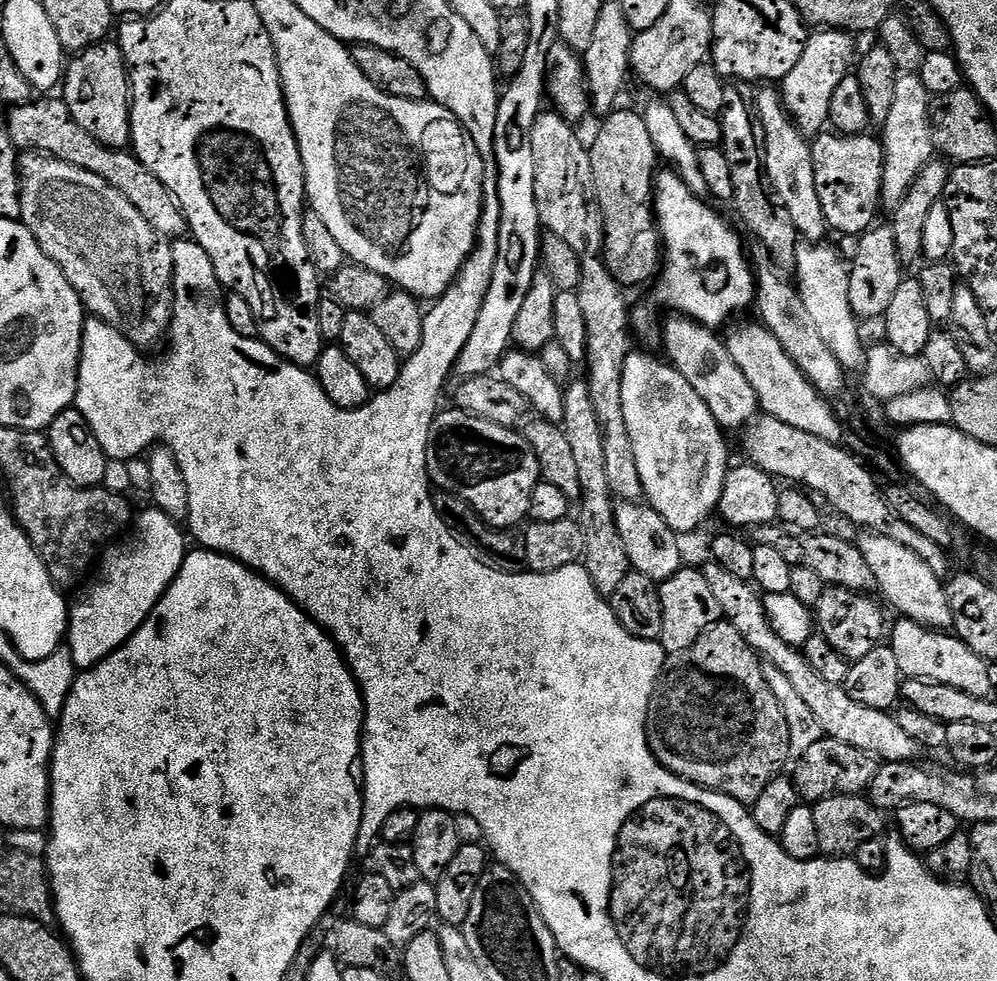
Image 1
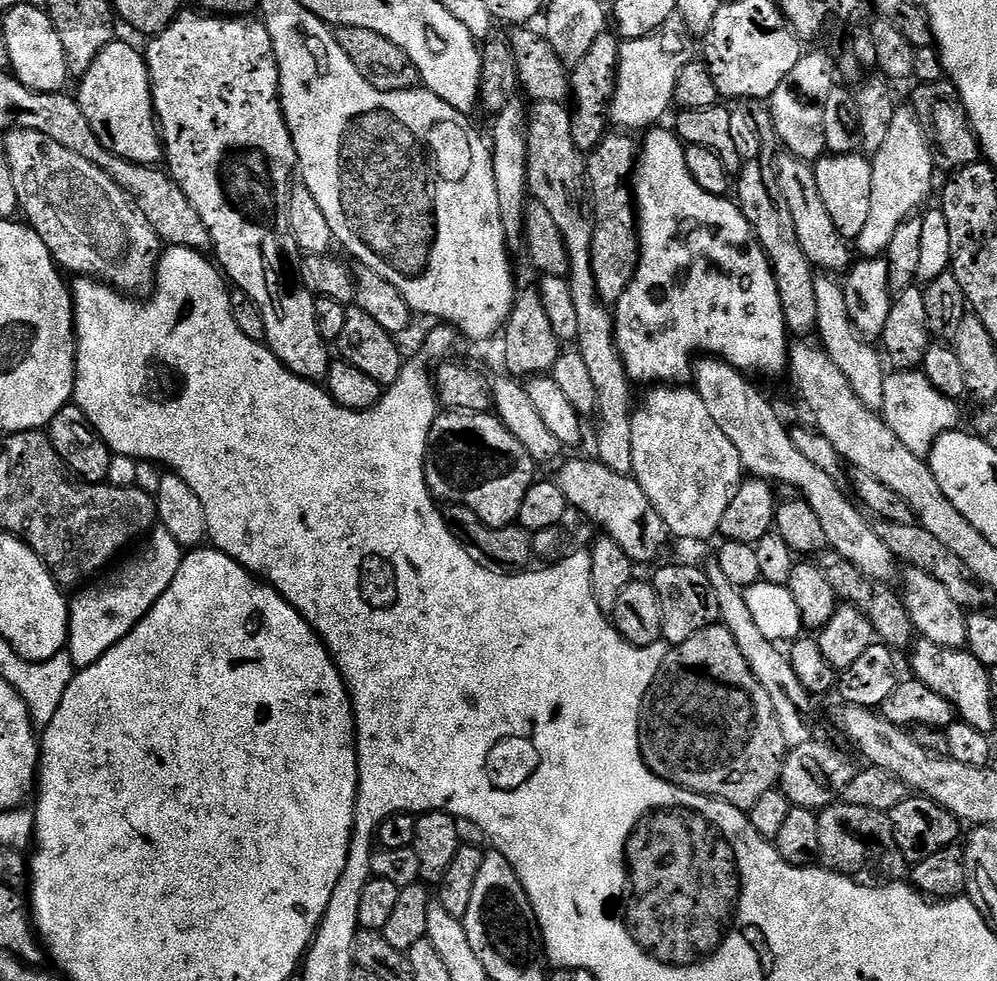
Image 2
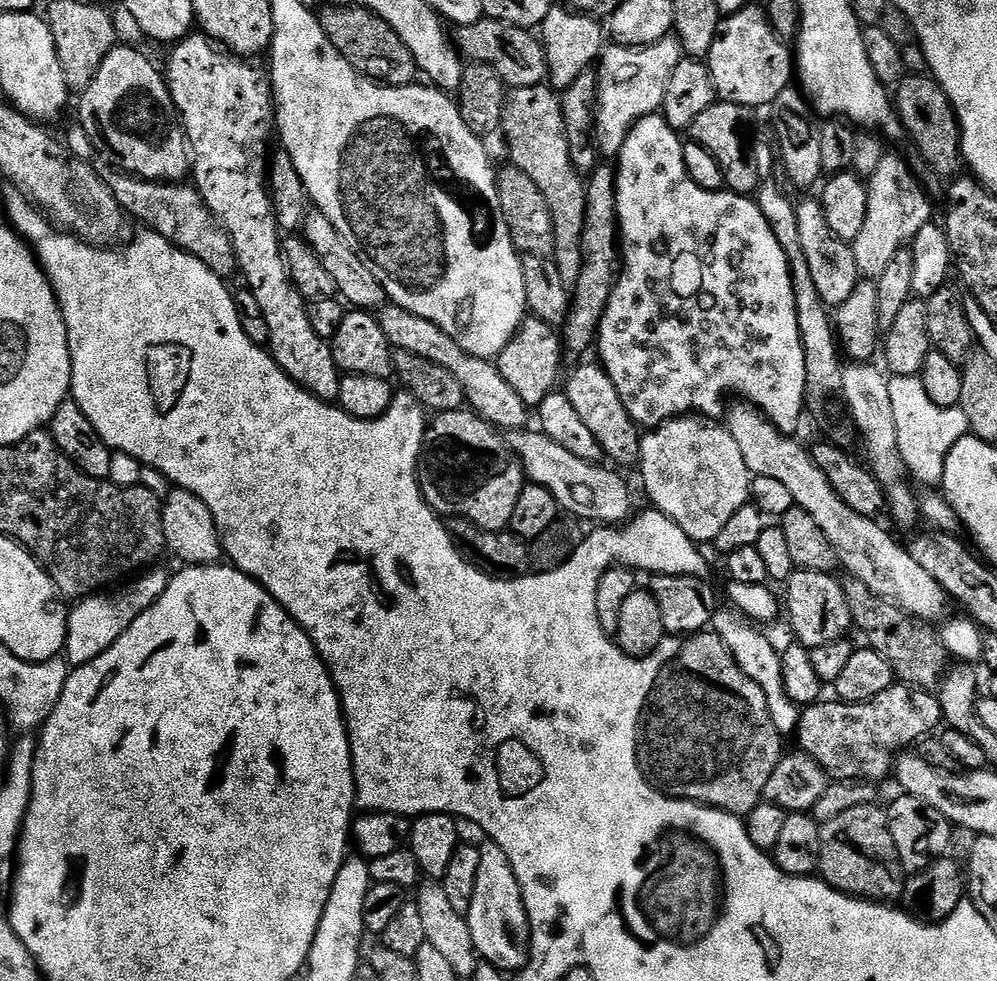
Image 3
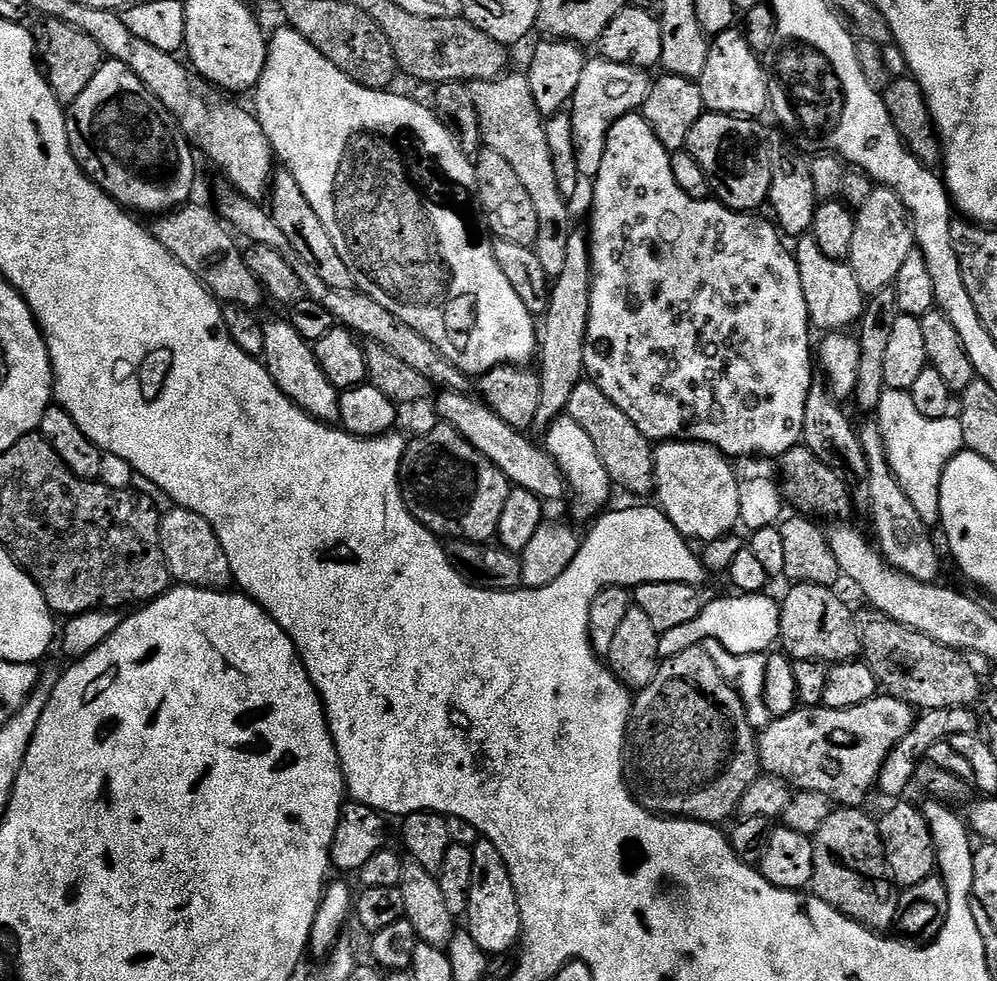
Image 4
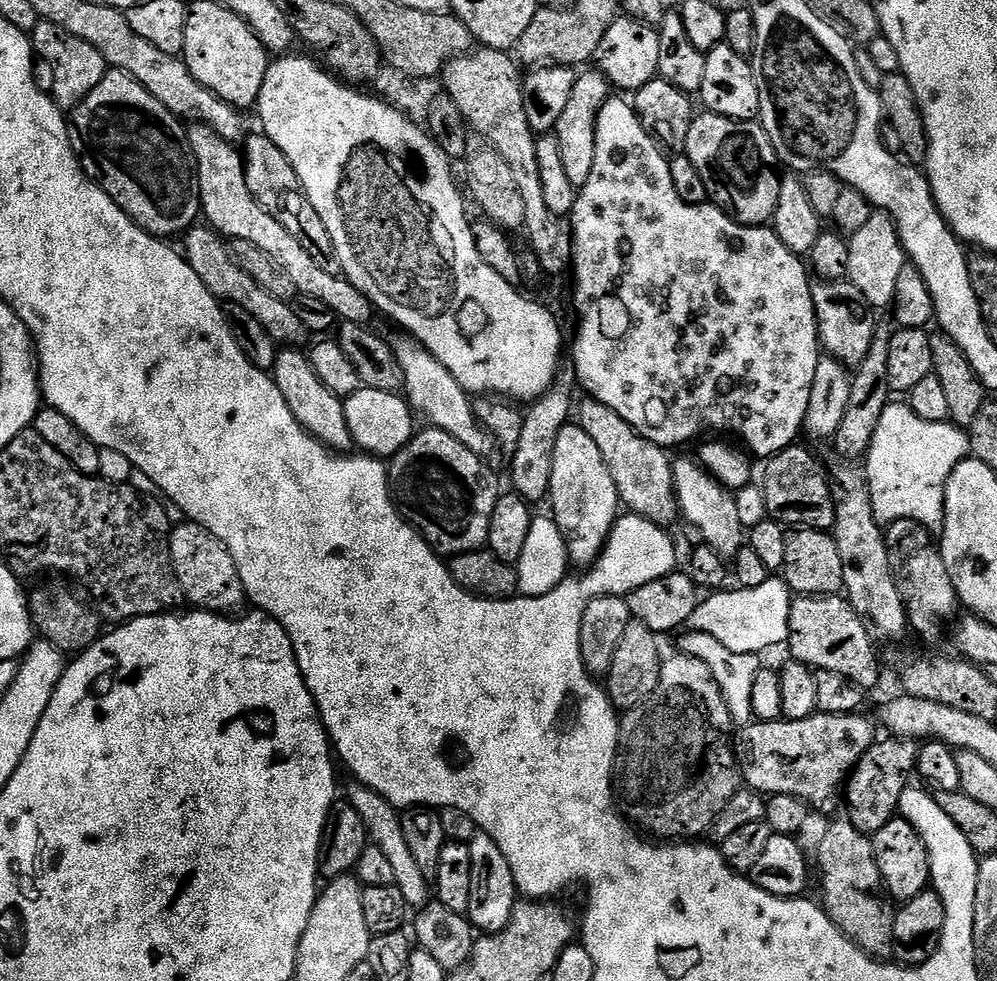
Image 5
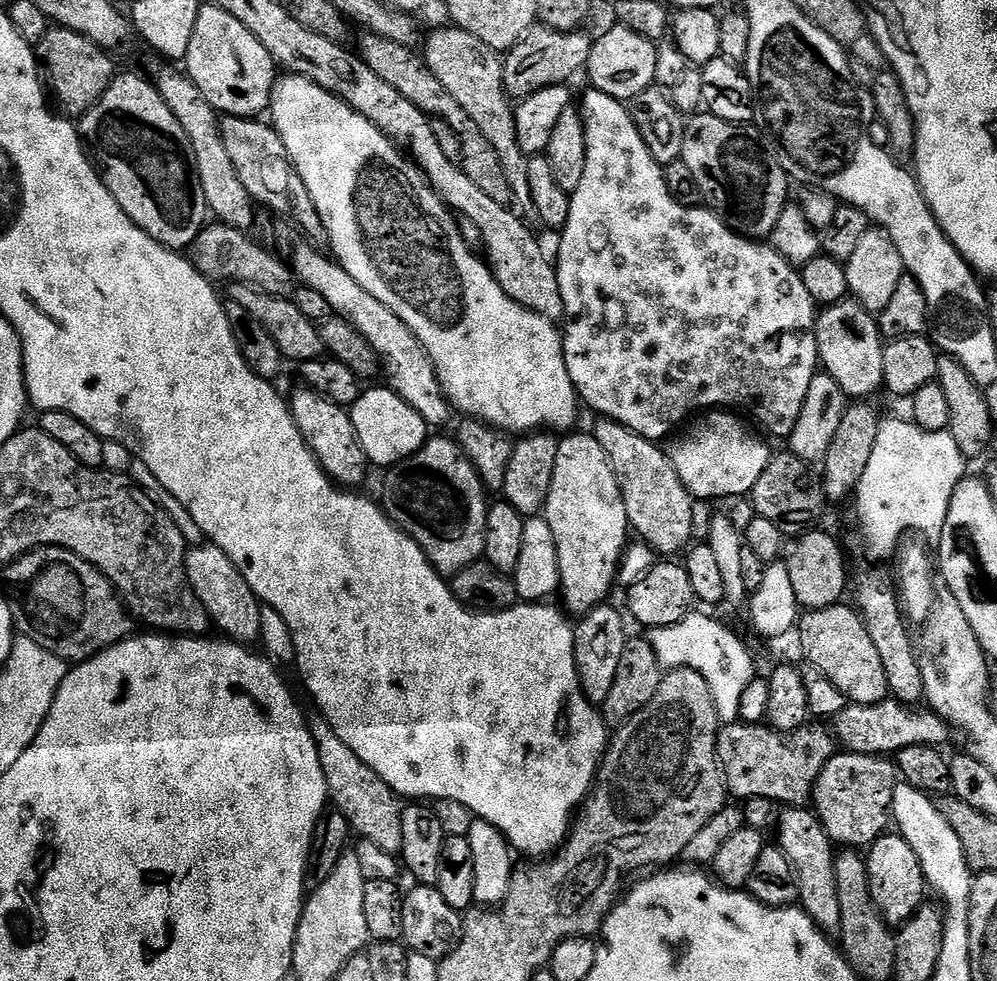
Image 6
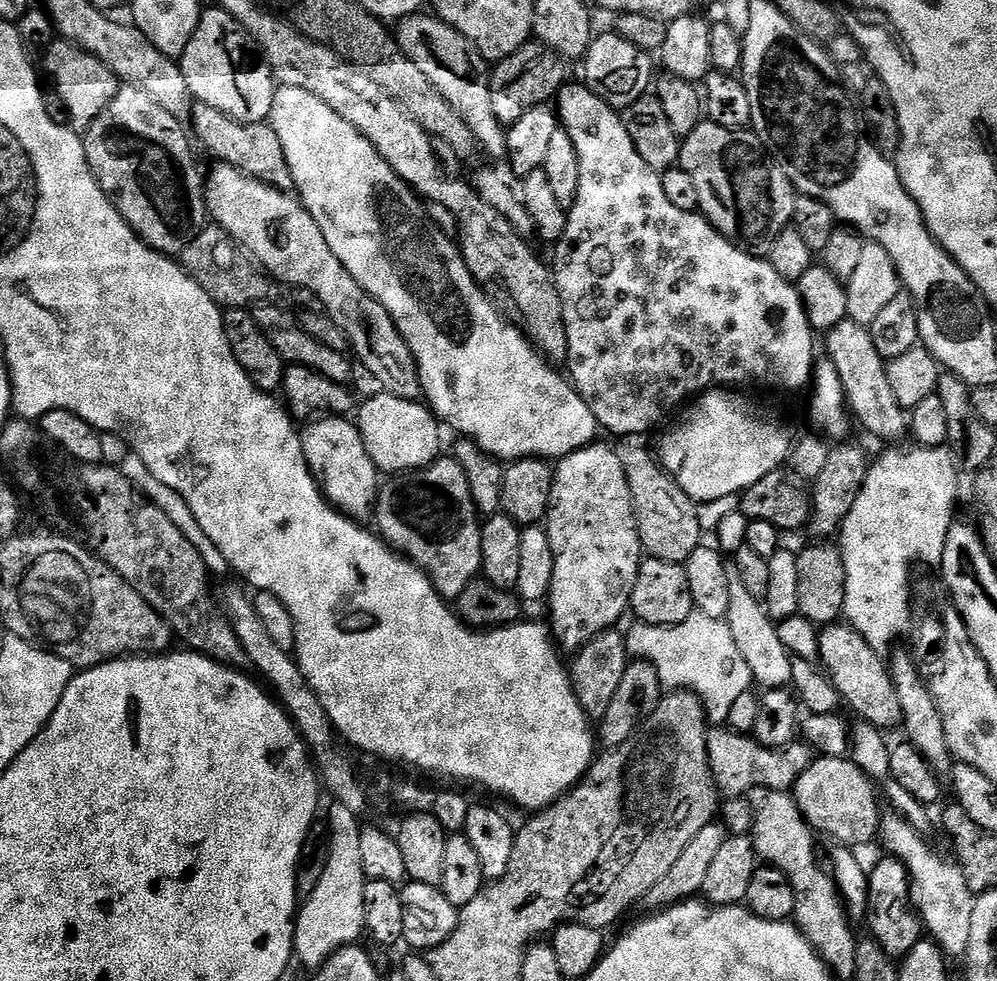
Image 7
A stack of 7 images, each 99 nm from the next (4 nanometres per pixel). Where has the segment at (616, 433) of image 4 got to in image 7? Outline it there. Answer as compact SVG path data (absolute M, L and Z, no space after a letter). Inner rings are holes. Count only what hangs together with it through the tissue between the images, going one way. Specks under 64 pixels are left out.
M644 448L619 449L620 461L626 470L626 478L632 495L632 509L636 512L636 529L640 535L640 547L653 560L684 564L702 547L700 540L700 516L696 513L697 501L691 500L678 485L676 479L662 467L655 455Z

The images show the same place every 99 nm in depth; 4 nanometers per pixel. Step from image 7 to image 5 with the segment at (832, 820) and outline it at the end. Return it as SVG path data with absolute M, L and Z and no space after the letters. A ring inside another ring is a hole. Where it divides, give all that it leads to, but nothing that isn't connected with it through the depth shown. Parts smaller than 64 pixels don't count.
M899 738L877 739L870 750L852 769L852 775L846 781L842 792L842 800L848 803L846 819L858 831L875 834L886 826L897 815L902 794L910 786L908 779L913 779L916 770L917 741Z

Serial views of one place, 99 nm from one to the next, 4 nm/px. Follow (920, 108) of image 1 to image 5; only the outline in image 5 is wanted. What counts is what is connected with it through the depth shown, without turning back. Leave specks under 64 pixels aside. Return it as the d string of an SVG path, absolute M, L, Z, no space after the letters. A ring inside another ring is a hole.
M873 211L870 222L866 222L862 230L855 232L848 240L848 249L850 250L848 280L854 286L858 286L862 298L873 309L887 309L894 298L894 289L902 266L906 263L904 247L892 217L887 212Z

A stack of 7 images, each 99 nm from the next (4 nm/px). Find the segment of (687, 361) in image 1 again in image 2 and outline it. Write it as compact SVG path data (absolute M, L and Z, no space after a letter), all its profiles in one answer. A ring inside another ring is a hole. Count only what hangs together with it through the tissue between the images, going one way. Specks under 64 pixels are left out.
M700 358L694 364L696 393L706 405L710 418L718 422L718 430L722 430L722 434L734 442L745 469L753 477L769 482L781 480L797 488L800 491L797 493L808 503L810 510L818 514L818 522L822 522L822 531L826 533L831 551L837 552L846 562L858 566L858 570L862 570L862 574L871 580L892 582L898 561L890 554L886 542L878 538L875 527L871 523L868 525L869 517L855 503L852 505L848 501L847 494L836 485L837 477L826 474L826 470L818 470L818 466L814 466L814 462L810 462L810 458L806 458L802 450L794 446L791 431L787 427L784 429L771 402L748 380L751 379L745 373L724 360Z

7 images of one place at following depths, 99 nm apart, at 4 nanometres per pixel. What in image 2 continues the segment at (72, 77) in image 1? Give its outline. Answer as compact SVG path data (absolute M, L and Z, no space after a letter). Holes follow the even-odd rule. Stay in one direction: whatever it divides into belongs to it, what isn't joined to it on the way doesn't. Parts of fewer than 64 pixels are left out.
M117 38L111 44L107 44L102 50L102 54L98 54L98 58L94 58L94 66L90 66L90 70L86 70L86 74L79 77L80 109L82 114L86 114L86 122L90 126L90 130L94 130L96 140L102 142L102 146L106 146L106 150L110 150L118 158L129 160L131 164L156 166L159 165L159 160L161 163L165 159L166 149L162 139L162 129L156 122L148 64L144 61L144 53L139 47L131 48L130 45L123 44L122 40Z

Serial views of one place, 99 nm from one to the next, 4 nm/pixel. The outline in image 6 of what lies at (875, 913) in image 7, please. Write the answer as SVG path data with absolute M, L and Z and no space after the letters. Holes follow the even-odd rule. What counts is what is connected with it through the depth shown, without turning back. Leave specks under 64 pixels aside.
M885 834L879 836L867 849L866 863L868 885L870 894L874 898L874 906L878 906L878 910L885 922L888 923L889 928L899 929L901 924L905 924L926 903L924 867L918 862L918 854L914 854L910 842L906 842L904 836Z

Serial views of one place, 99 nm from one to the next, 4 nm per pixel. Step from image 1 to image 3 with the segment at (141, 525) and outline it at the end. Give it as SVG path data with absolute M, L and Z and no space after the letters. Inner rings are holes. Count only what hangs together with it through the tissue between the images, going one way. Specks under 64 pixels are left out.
M156 566L120 586L125 586L125 588L117 587L112 590L117 590L117 592L93 594L79 601L73 607L76 609L68 612L68 629L64 638L63 655L69 665L85 664L98 658L98 654L110 650L110 646L114 646L114 642L118 642L118 638L122 638L122 634L126 634L126 630L130 630L130 622L134 622L134 618L138 618L138 614L150 610L150 606L154 606L154 602L158 602L158 598L162 598L169 579L169 573L164 573L160 566Z

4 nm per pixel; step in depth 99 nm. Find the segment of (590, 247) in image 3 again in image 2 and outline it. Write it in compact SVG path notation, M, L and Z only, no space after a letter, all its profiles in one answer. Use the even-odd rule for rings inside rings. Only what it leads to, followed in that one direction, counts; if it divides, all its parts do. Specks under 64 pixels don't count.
M616 130L602 138L602 142L586 156L586 176L590 181L590 212L594 217L592 226L592 265L594 266L594 282L598 286L600 301L609 306L615 306L626 294L630 282L634 278L636 268L640 265L640 229L638 213L634 207L634 193L630 181L636 170L638 155L637 141L632 141L631 135Z

